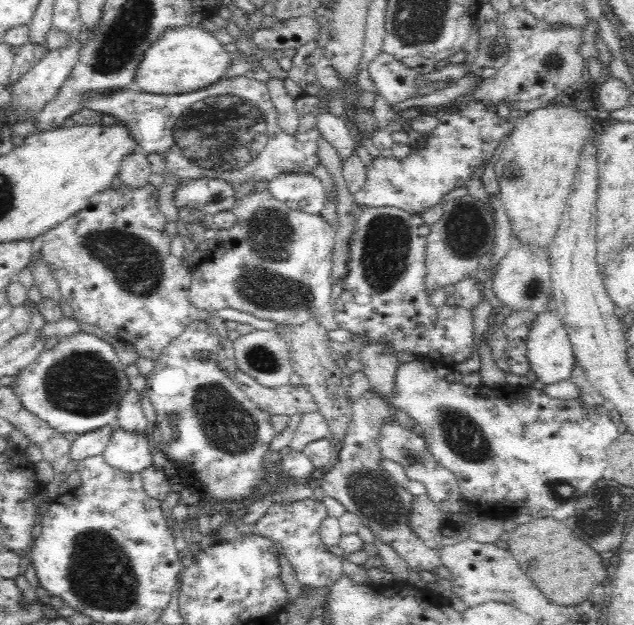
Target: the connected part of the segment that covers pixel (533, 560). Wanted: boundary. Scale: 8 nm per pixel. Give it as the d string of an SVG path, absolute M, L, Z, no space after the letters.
M552 517L532 519L518 525L506 542L508 552L517 561L519 569L530 577L532 584L553 605L579 605L587 601L591 589L605 579L605 569L601 567L599 555L591 547L583 545L565 527L565 523L557 523Z

